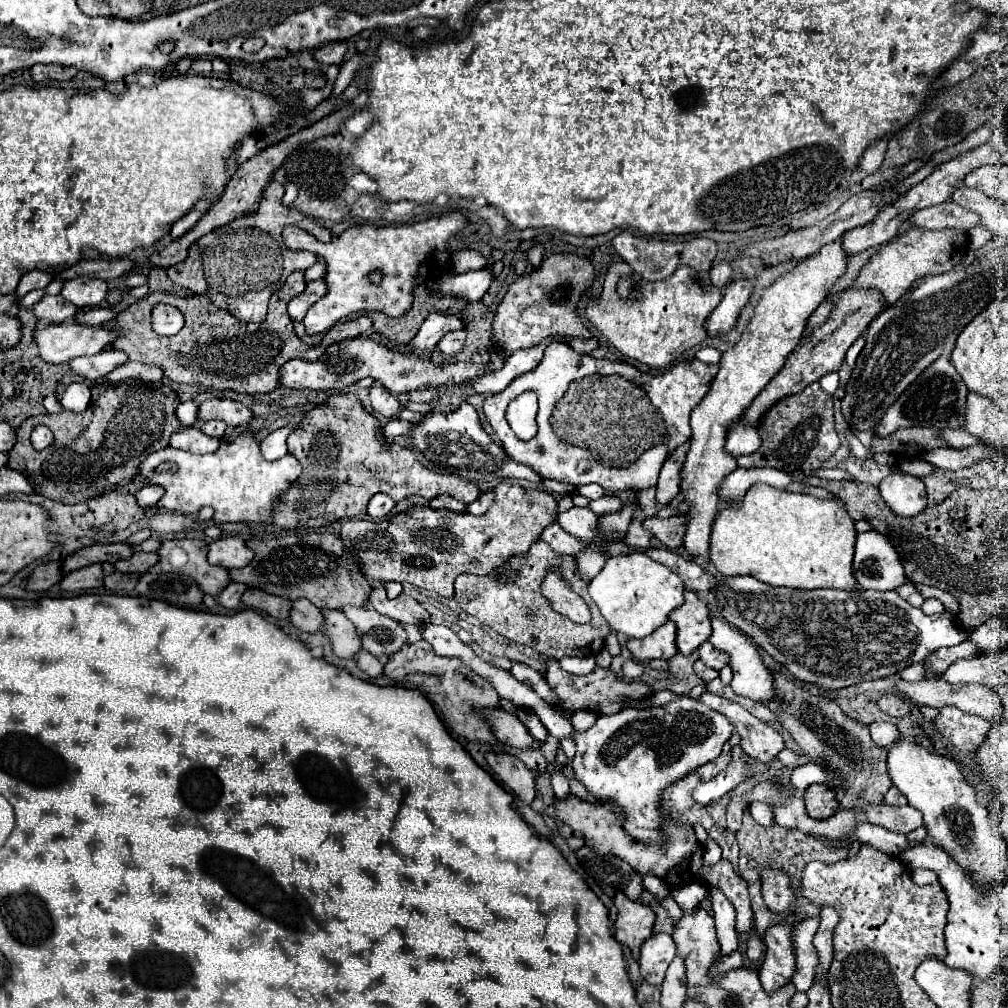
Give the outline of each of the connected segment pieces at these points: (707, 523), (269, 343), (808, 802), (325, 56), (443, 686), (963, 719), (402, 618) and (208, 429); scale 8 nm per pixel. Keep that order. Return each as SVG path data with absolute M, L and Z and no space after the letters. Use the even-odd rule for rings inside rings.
M829 243L819 253L801 261L791 273L777 279L771 287L765 289L755 315L751 317L747 329L741 335L741 341L725 351L719 361L719 373L713 379L707 395L691 413L693 435L689 439L689 453L681 469L679 491L683 501L689 505L687 531L683 537L683 547L691 559L707 561L709 557L709 533L713 519L719 509L719 485L721 481L737 469L737 461L731 453L725 451L727 425L739 419L759 391L783 369L791 351L799 345L803 335L803 325L811 311L825 299L827 289L843 275L847 255L841 249L841 243Z
M291 273L291 277L287 277L287 283L271 295L267 319L263 323L239 323L225 309L217 309L205 295L173 297L165 291L155 291L115 315L111 321L103 323L103 327L121 331L121 335L117 335L117 339L111 343L113 349L127 353L131 361L159 365L163 369L163 375L175 383L211 387L217 391L231 389L237 393L269 393L279 385L279 367L283 363L291 359L303 359L309 363L317 361L329 345L343 339L355 339L371 329L369 317L359 317L349 323L337 323L333 331L327 331L321 345L309 347L295 335L293 321L287 315L287 301L303 293L303 289L303 273ZM161 301L177 305L185 317L183 329L173 337L163 337L151 327L151 309Z
M811 785L805 791L805 809L813 819L829 819L839 811L837 795L827 785Z
M339 41L339 43L327 43L323 47L319 47L313 53L313 59L319 61L321 65L341 65L345 55L347 55L347 41Z
M421 639L419 643L405 645L399 653L393 653L389 657L389 661L385 663L383 673L393 677L395 681L403 681L405 677L409 677L413 673L427 675L425 677L429 681L427 695L429 695L431 701L437 701L435 705L441 711L443 721L447 723L447 727L455 735L461 735L461 737L465 737L469 741L499 745L495 741L495 737L491 737L491 729L487 729L487 723L481 721L479 715L477 715L477 711L481 707L499 707L499 695L495 693L495 687L487 679L483 679L481 675L473 673L467 665L463 665L461 659L457 659L457 657L439 657L431 649L431 645Z
M943 707L935 717L935 725L941 731L941 735L947 737L959 751L973 753L987 737L995 721L969 715L955 707Z
M375 587L369 593L369 607L373 607L375 611L379 611L381 615L399 621L399 623L413 623L413 625L423 625L429 621L427 611L423 609L421 603L417 603L415 599L407 597L407 595L399 595L397 599L387 599L385 589L383 587Z
M207 421L207 423L203 423L203 427L201 427L201 431L207 435L207 437L223 437L223 433L225 433L225 429L227 429L227 425L223 423L223 421Z

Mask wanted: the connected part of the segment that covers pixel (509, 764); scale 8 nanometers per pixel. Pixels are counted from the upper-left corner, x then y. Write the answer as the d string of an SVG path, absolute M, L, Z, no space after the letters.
M487 751L485 759L497 779L507 785L523 803L531 803L535 797L535 777L525 763L511 753Z

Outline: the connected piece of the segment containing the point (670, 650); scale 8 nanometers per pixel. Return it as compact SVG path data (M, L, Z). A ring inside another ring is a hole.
M667 621L643 639L629 639L627 649L639 663L647 663L651 659L671 659L673 655L677 655L675 625Z

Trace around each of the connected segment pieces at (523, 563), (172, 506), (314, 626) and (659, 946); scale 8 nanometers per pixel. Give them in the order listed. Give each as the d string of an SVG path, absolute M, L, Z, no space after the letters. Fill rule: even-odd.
M535 541L527 553L509 557L503 565L499 565L497 569L493 569L483 577L459 575L455 579L455 601L465 613L477 617L481 623L495 629L499 635L515 643L535 647L541 655L553 657L559 661L563 657L587 657L587 655L599 653L603 649L603 641L607 633L611 631L609 623L599 613L597 605L591 601L587 593L587 583L589 581L581 581L575 577L573 557L559 555L547 543ZM551 569L559 569L563 581L589 605L591 609L589 623L583 623L583 625L575 623L551 609L551 601L547 601L547 597L541 593L541 583Z
M245 431L241 433L237 439L229 441L229 439L221 439L221 445L215 453L207 453L207 455L191 455L187 451L179 451L179 449L171 449L171 447L165 447L157 453L151 453L139 467L139 475L145 479L145 483L149 485L159 485L165 489L161 501L155 503L155 507L147 507L145 509L145 515L147 517L153 517L155 515L155 509L163 509L163 511L177 511L177 513L199 513L203 507L213 507L213 521L217 525L221 523L257 523L257 525L271 525L273 523L273 509L275 509L275 501L295 483L295 479L301 475L301 463L291 455L287 453L285 457L281 457L279 461L265 461L263 455L261 455L261 449L259 449L259 443L257 439L253 437L253 433ZM163 461L175 461L177 463L177 471L175 473L157 473L155 467L161 465Z
M295 599L291 605L289 623L299 631L317 633L323 627L323 617L321 611L315 605L311 605L307 599Z
M655 933L641 945L641 975L651 985L661 985L669 963L675 959L677 947L667 933Z

